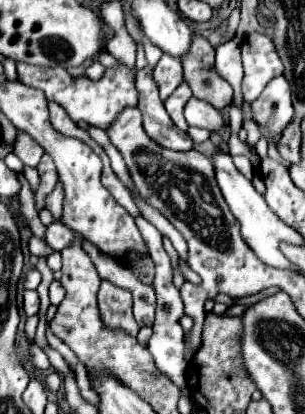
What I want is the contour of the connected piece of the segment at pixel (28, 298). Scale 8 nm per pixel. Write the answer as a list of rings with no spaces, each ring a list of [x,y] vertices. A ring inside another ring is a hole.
[[[25,291],[23,293],[23,309],[25,309],[25,313],[27,315],[37,315],[37,311],[39,311],[39,295],[37,295],[37,291]]]

